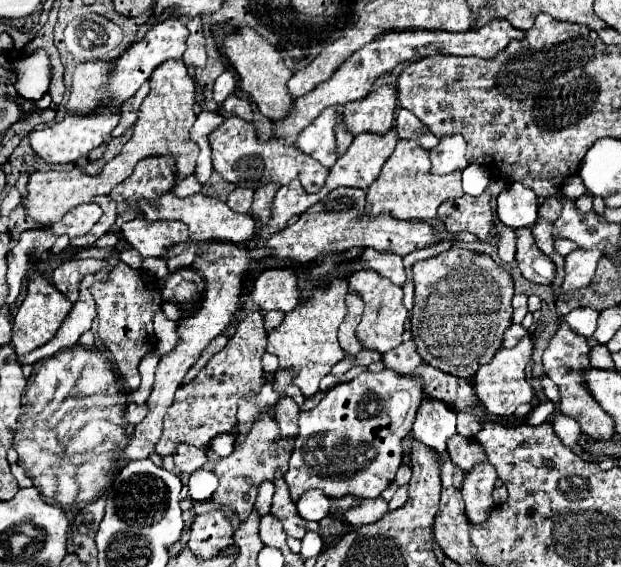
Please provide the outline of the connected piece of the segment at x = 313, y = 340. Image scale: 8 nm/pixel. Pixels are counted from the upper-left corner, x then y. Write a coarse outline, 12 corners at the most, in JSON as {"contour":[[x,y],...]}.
{"contour":[[347,280],[309,292],[267,352],[305,398],[345,358]]}

